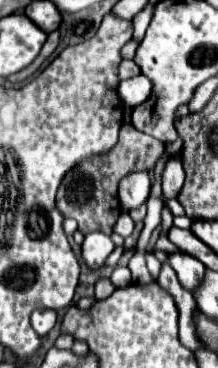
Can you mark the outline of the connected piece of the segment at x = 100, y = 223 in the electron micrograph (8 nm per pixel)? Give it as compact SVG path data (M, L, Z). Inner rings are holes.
M124 122L120 128L120 140L114 146L114 152L106 156L106 160L90 160L90 164L80 164L78 168L72 168L68 172L58 188L58 210L64 218L74 218L78 222L78 230L82 230L84 234L94 230L110 234L120 216L120 202L116 200L116 188L120 178L130 172L150 172L162 154L164 144L160 140L146 136L144 132L138 132L132 124Z

